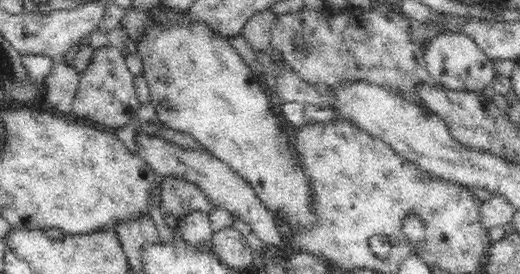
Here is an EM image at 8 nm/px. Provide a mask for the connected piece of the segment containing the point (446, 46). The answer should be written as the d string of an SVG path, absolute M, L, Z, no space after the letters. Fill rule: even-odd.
M439 34L422 47L429 74L445 89L483 92L487 86L493 85L493 80L498 76L493 61L467 35Z

